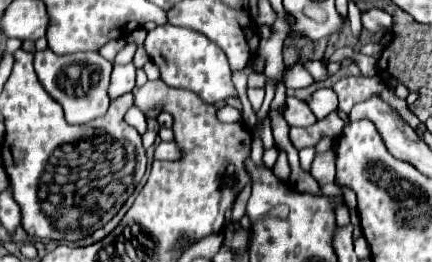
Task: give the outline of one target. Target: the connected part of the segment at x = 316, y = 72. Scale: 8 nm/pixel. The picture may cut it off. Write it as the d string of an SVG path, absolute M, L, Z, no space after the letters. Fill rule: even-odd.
M305 62L307 70L311 72L311 76L315 78L315 82L323 82L329 78L329 72L327 72L327 66L323 62Z

